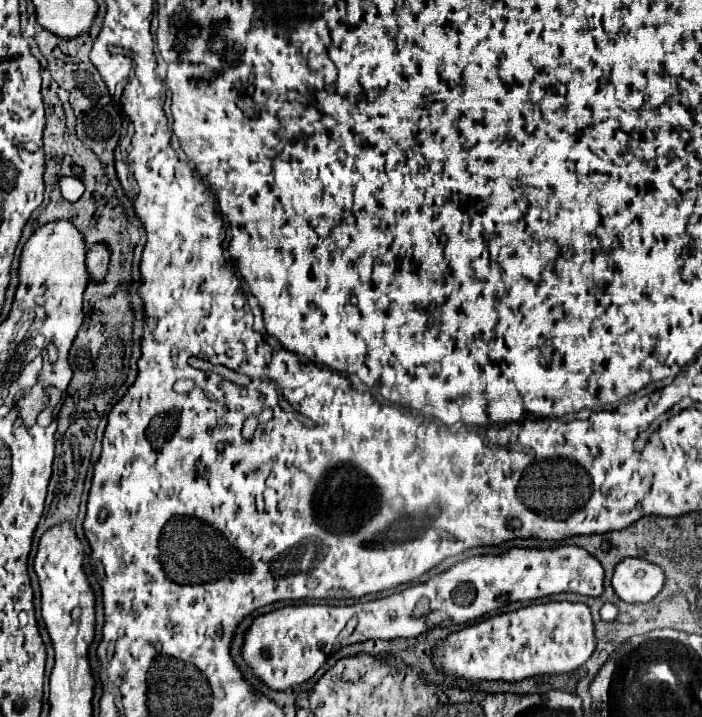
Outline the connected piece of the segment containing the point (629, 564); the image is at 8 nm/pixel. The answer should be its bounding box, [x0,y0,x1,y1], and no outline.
[613,559,663,603]

